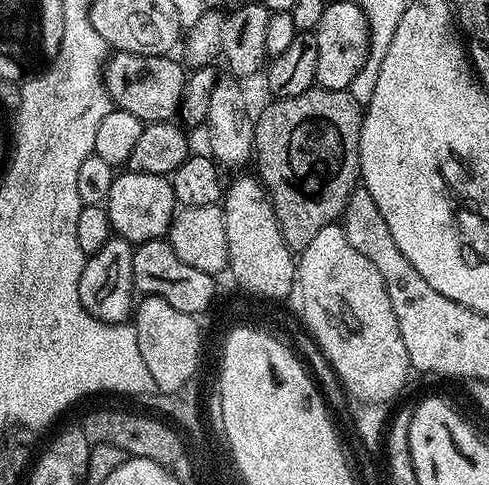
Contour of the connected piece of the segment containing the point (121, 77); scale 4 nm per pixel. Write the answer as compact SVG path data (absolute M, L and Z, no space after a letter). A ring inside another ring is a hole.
M115 52L106 61L103 73L103 83L111 95L115 108L133 114L144 122L167 122L171 116L180 111L183 103L183 91L187 85L188 73L179 69L170 55L146 56L132 52Z

